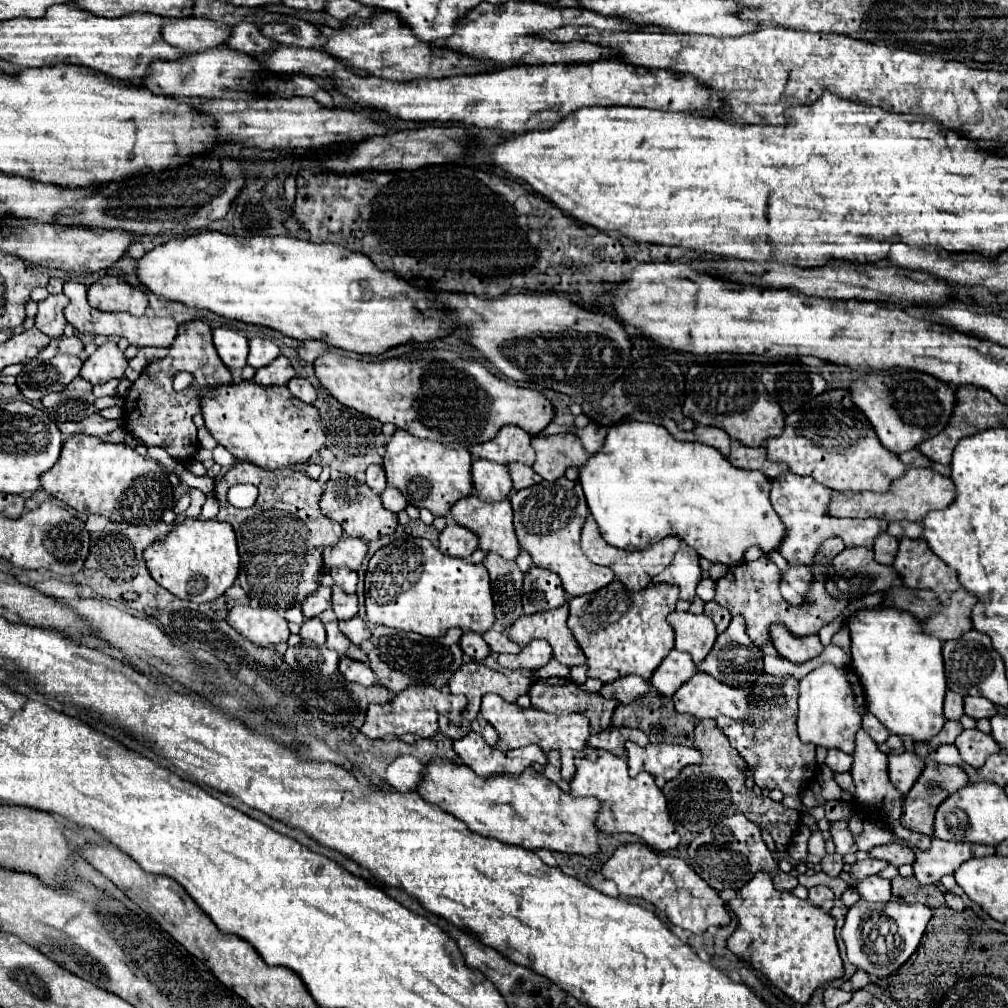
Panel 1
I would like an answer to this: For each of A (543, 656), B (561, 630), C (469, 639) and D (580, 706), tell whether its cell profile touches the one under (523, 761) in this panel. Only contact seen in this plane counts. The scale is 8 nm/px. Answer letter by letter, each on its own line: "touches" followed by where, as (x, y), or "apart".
A: apart
B: apart
C: apart
D: apart

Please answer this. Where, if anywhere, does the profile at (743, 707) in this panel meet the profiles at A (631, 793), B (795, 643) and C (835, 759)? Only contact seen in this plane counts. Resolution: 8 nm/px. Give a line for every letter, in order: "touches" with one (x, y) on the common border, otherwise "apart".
A: apart
B: apart
C: apart

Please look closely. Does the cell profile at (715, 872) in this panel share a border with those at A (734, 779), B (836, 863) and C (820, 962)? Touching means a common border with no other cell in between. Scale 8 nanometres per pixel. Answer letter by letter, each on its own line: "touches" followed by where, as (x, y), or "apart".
A: touches (729, 816)
B: apart
C: touches (753, 876)

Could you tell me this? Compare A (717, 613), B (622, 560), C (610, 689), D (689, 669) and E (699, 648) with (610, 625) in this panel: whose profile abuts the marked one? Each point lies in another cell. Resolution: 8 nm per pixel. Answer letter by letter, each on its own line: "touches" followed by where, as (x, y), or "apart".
A: apart
B: touches (631, 590)
C: touches (627, 675)
D: touches (660, 663)
E: touches (672, 628)

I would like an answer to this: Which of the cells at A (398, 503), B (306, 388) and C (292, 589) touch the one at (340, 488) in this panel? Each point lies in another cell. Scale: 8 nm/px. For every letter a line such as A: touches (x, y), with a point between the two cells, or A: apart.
A: touches (385, 507)
B: apart
C: touches (325, 514)

